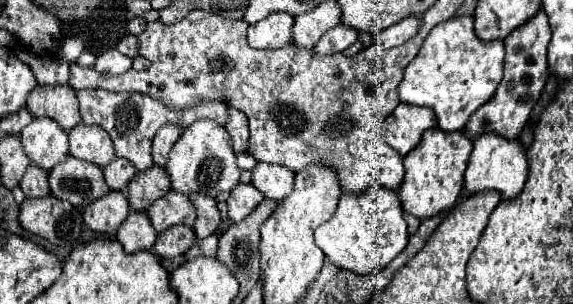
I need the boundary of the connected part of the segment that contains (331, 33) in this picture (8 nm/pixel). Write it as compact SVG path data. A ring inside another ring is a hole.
M344 23L328 29L320 41L316 43L314 51L320 55L330 55L330 53L342 53L346 47L350 47L354 41L358 41L360 33L354 27L348 27Z

